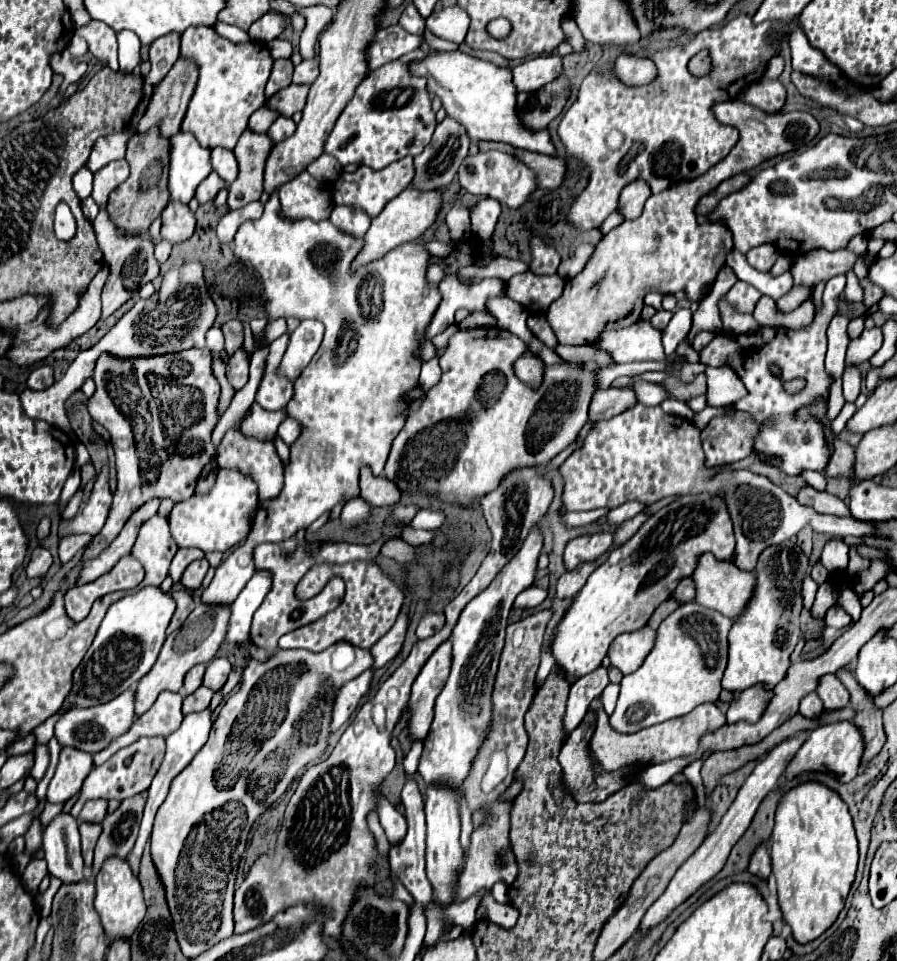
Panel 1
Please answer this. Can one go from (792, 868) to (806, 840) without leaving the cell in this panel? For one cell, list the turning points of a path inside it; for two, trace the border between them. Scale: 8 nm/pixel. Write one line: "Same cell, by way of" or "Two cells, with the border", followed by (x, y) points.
Same cell, by way of (794, 864)

